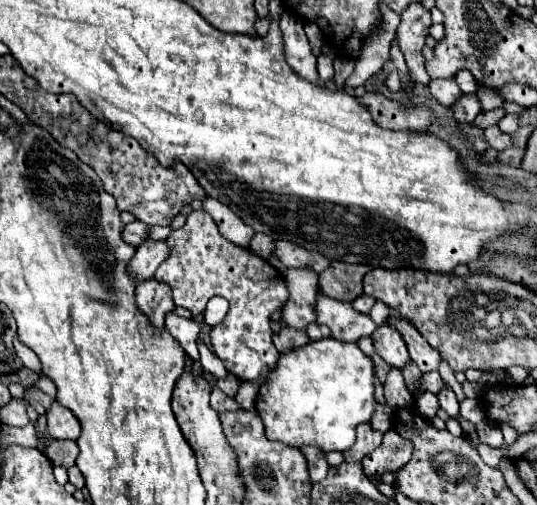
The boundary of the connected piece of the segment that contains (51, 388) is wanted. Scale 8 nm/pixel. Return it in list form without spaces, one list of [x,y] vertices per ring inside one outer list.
[[[40,376],[34,384],[32,384],[32,388],[36,388],[36,390],[42,390],[42,392],[46,392],[46,394],[50,394],[52,398],[56,396],[56,386],[54,386],[54,382],[48,378],[48,376]]]

